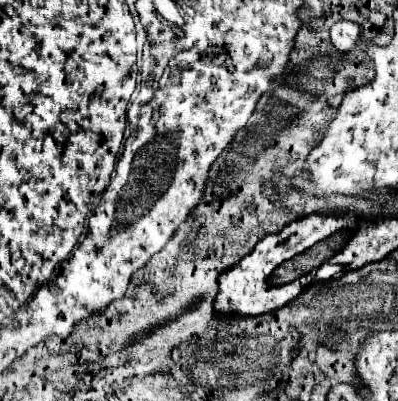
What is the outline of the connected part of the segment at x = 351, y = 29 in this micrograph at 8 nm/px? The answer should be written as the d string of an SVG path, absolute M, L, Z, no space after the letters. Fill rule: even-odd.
M337 22L331 26L331 42L339 52L351 52L361 40L361 26L355 22Z

